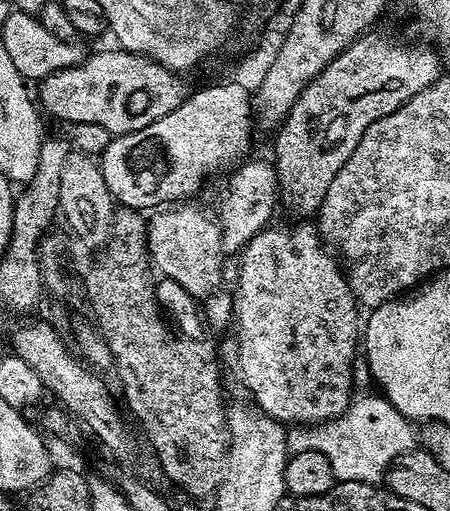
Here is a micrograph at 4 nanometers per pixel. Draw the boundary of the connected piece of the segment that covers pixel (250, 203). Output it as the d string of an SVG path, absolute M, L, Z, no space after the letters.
M247 159L233 169L230 181L226 184L226 193L218 204L216 219L222 225L223 253L241 253L242 248L257 232L271 223L270 215L276 208L276 197L279 195L278 175L274 173L273 163L262 160Z

